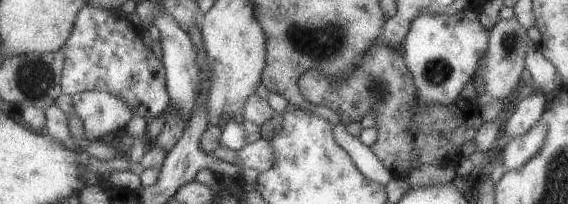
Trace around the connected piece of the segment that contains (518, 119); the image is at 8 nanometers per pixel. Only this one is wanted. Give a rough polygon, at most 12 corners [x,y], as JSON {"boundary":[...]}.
{"boundary":[[534,90],[515,104],[502,126],[518,138],[539,121],[548,99]]}

